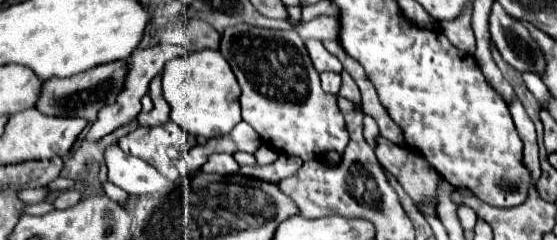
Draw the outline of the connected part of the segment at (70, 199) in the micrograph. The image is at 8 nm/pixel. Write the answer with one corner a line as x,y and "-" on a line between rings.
69,189
60,193
53,202
55,208
69,208
77,204
82,199
82,194
75,189

